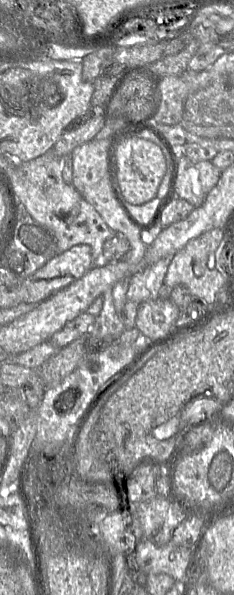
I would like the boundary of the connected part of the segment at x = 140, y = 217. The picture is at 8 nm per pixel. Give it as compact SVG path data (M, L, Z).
M124 117L106 118L104 127L95 139L77 146L72 151L72 185L94 207L113 232L122 233L127 238L130 251L125 256L124 261L129 264L137 264L143 260L148 246L152 244L156 233L162 229L159 224L156 228L152 228L149 233L144 230L154 225L164 201L155 198L143 205L133 205L120 195L123 203L121 204L114 193L109 177L109 147L118 135L120 131L118 129L124 125L125 121Z

